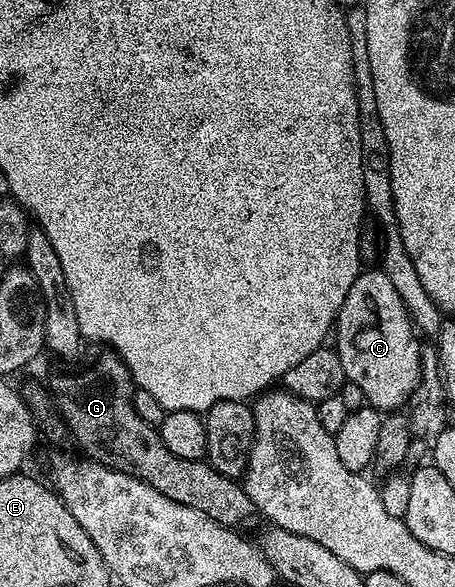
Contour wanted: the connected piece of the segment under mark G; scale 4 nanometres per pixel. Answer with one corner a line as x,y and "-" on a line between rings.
105,353
97,362
97,374
85,370
82,374
61,374
58,378
48,379
47,385
67,424
70,439
78,442
92,461
143,480
155,488
155,492
163,492
167,500
195,508
195,512
211,516
211,520
221,526
241,528
244,522
252,520
253,514
255,518
251,496
247,496
240,481
223,476
208,461
179,460
167,452
160,429
147,424
147,420
135,412
135,387
127,364
117,354

